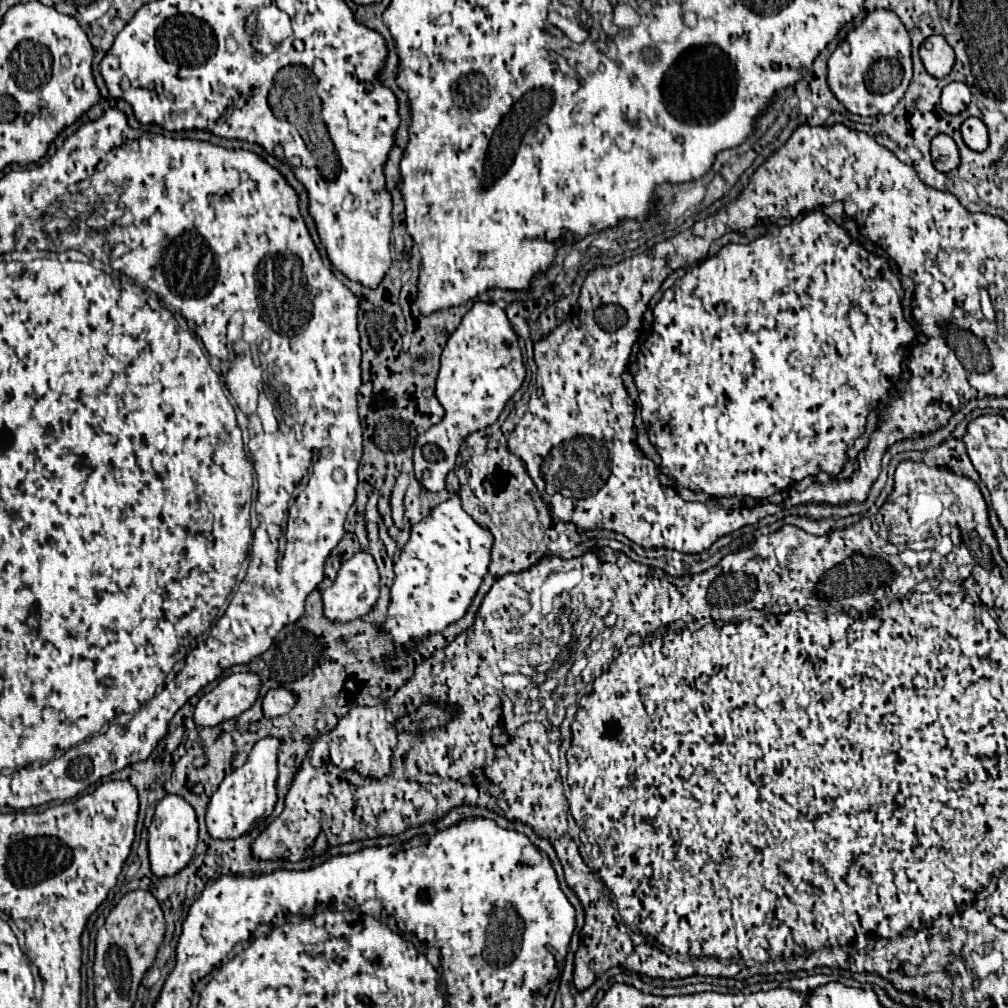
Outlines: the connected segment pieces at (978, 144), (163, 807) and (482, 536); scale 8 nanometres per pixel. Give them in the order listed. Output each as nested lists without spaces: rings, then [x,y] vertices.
[[[967,118],[961,124],[961,134],[963,134],[965,144],[975,152],[983,152],[989,146],[987,126],[979,118]]]
[[[167,794],[163,800],[157,802],[155,818],[149,826],[149,860],[153,874],[171,876],[177,874],[181,868],[185,868],[193,858],[197,840],[199,840],[199,826],[193,806],[183,796]]]
[[[451,496],[447,502],[439,504],[425,520],[411,528],[411,538],[401,550],[401,558],[395,562],[395,582],[391,586],[391,604],[387,622],[383,624],[385,632],[393,634],[395,644],[405,644],[415,648],[415,640],[445,630],[451,622],[457,622],[467,612],[475,592],[479,590],[483,576],[489,566],[493,536],[489,530],[483,530],[467,512],[461,510],[459,496]]]

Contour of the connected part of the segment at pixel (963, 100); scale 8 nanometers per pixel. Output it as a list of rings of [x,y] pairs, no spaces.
[[[951,82],[943,88],[941,94],[941,108],[947,114],[961,114],[967,110],[971,102],[971,92],[963,82]]]

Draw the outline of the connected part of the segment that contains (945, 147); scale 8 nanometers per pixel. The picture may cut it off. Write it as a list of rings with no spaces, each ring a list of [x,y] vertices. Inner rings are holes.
[[[939,134],[933,138],[931,142],[931,156],[933,156],[933,164],[939,172],[953,172],[959,168],[961,164],[961,156],[959,156],[959,148],[955,144],[955,140],[951,136]]]

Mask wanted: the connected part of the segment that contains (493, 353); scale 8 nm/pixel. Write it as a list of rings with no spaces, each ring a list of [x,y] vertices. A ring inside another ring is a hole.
[[[475,302],[463,316],[457,330],[449,336],[441,354],[435,395],[445,408],[445,416],[415,440],[415,478],[425,490],[445,490],[447,474],[455,468],[457,450],[463,440],[469,434],[491,426],[503,412],[509,398],[521,388],[523,380],[525,366],[517,334],[513,332],[505,310],[495,302]]]

